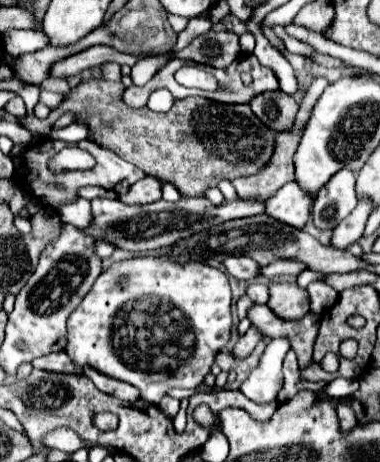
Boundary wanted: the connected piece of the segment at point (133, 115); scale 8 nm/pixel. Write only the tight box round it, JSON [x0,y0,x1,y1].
[48,79,274,197]

